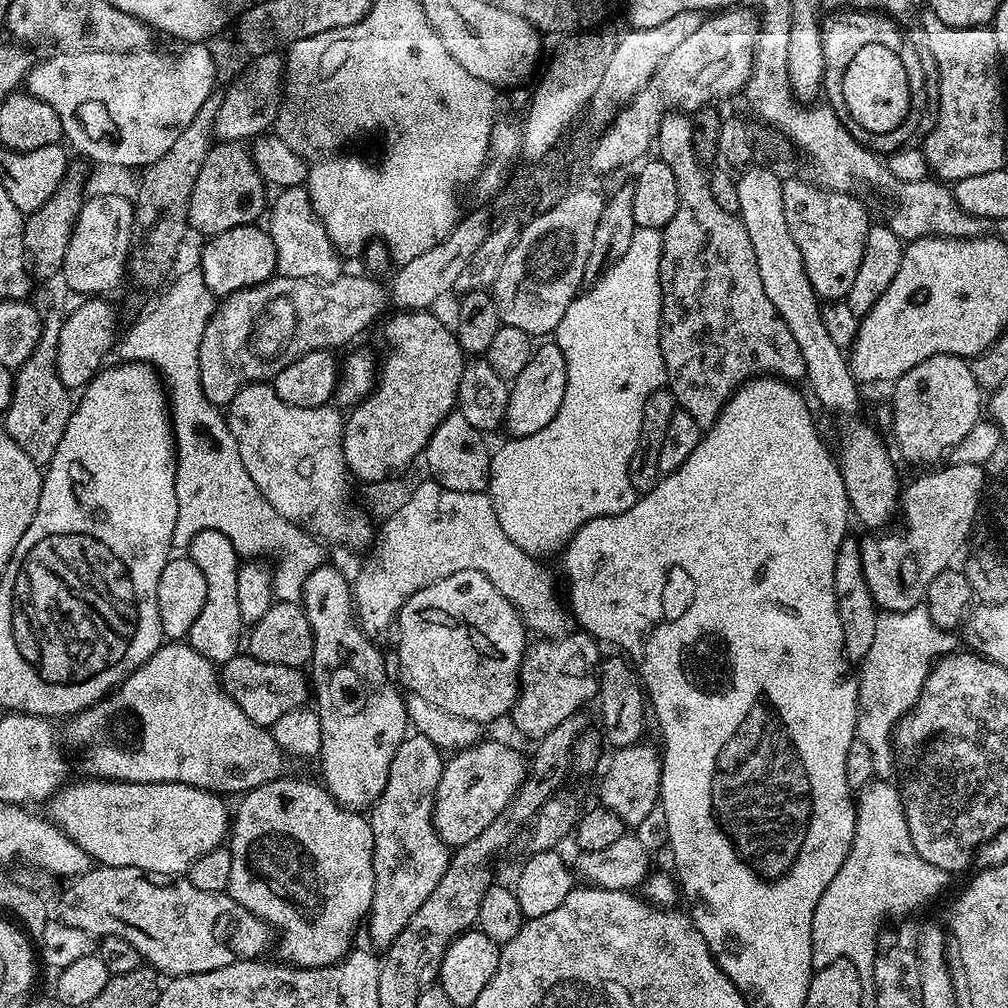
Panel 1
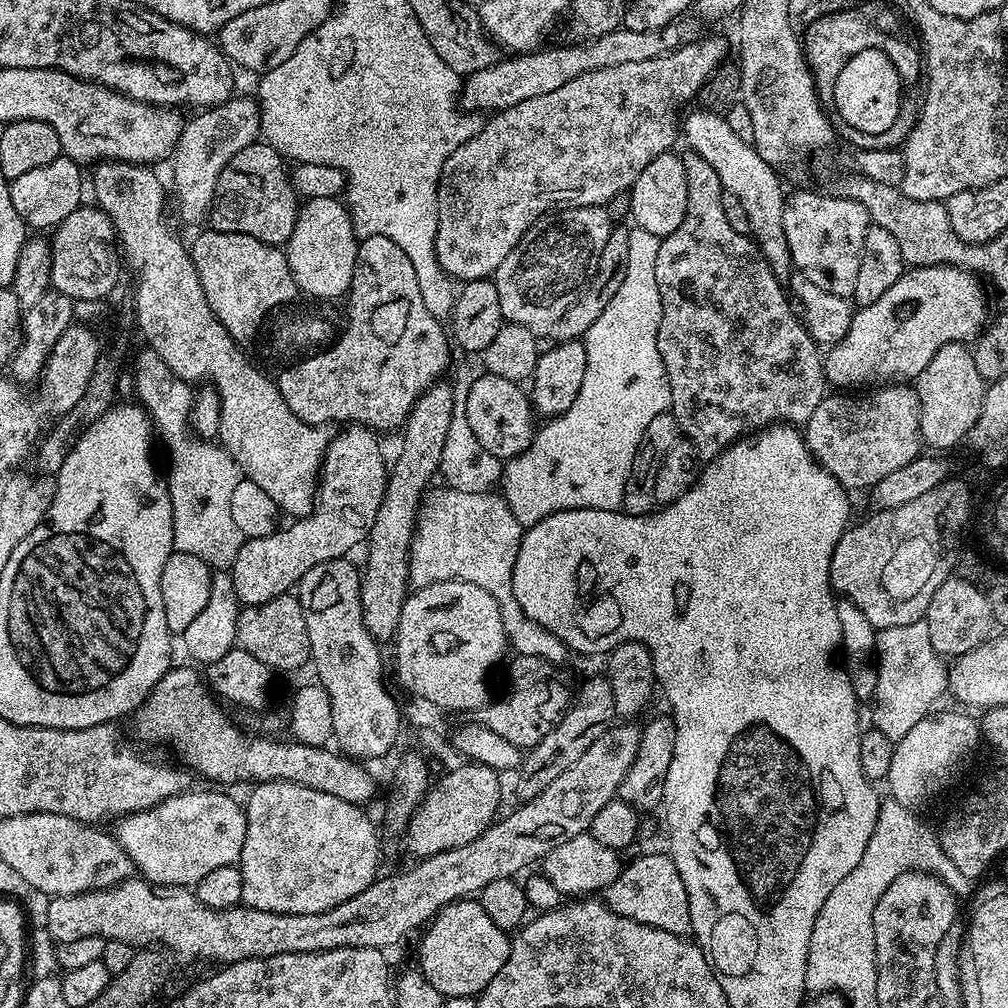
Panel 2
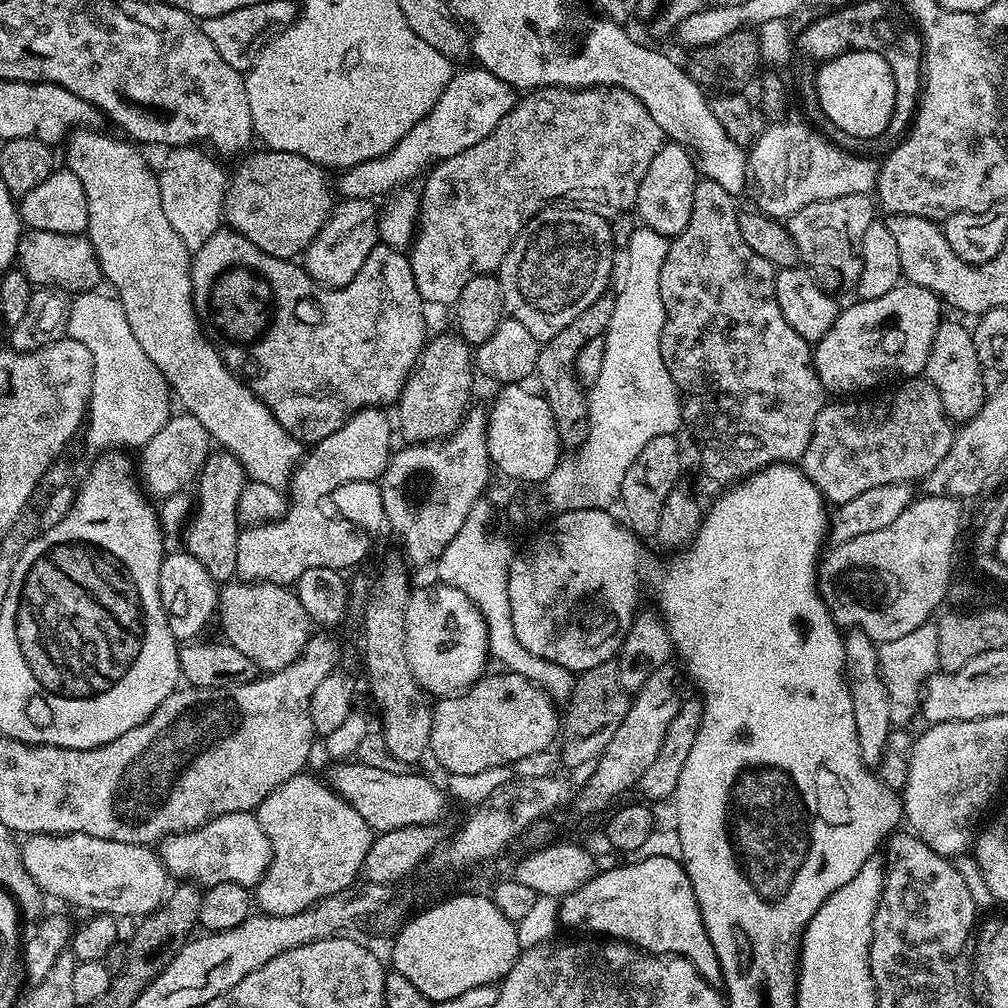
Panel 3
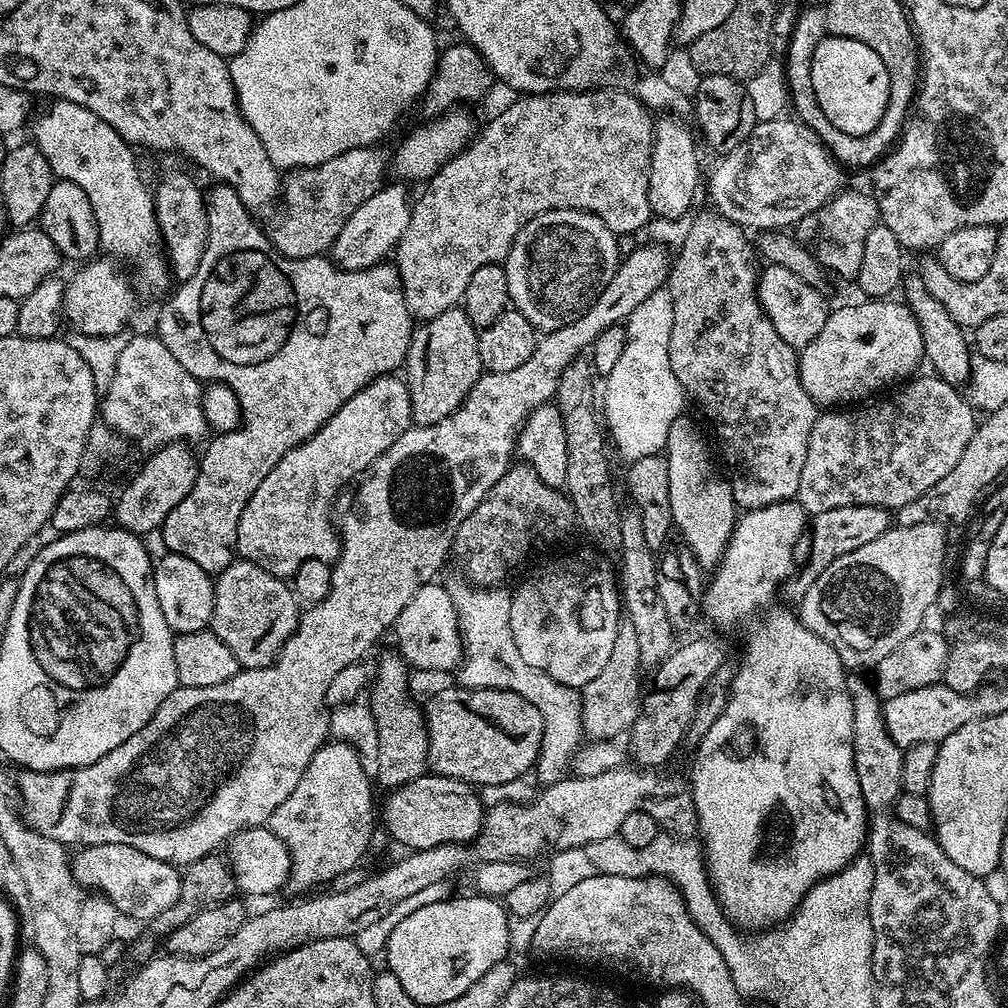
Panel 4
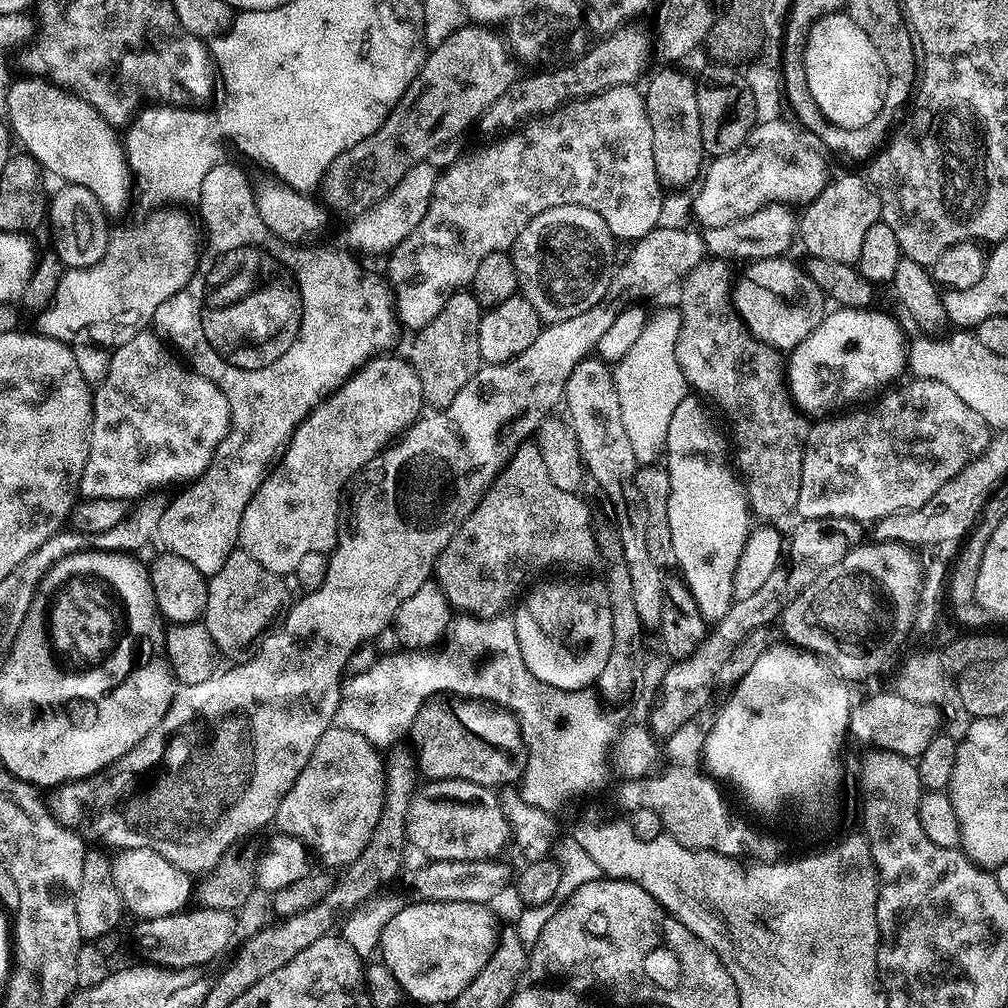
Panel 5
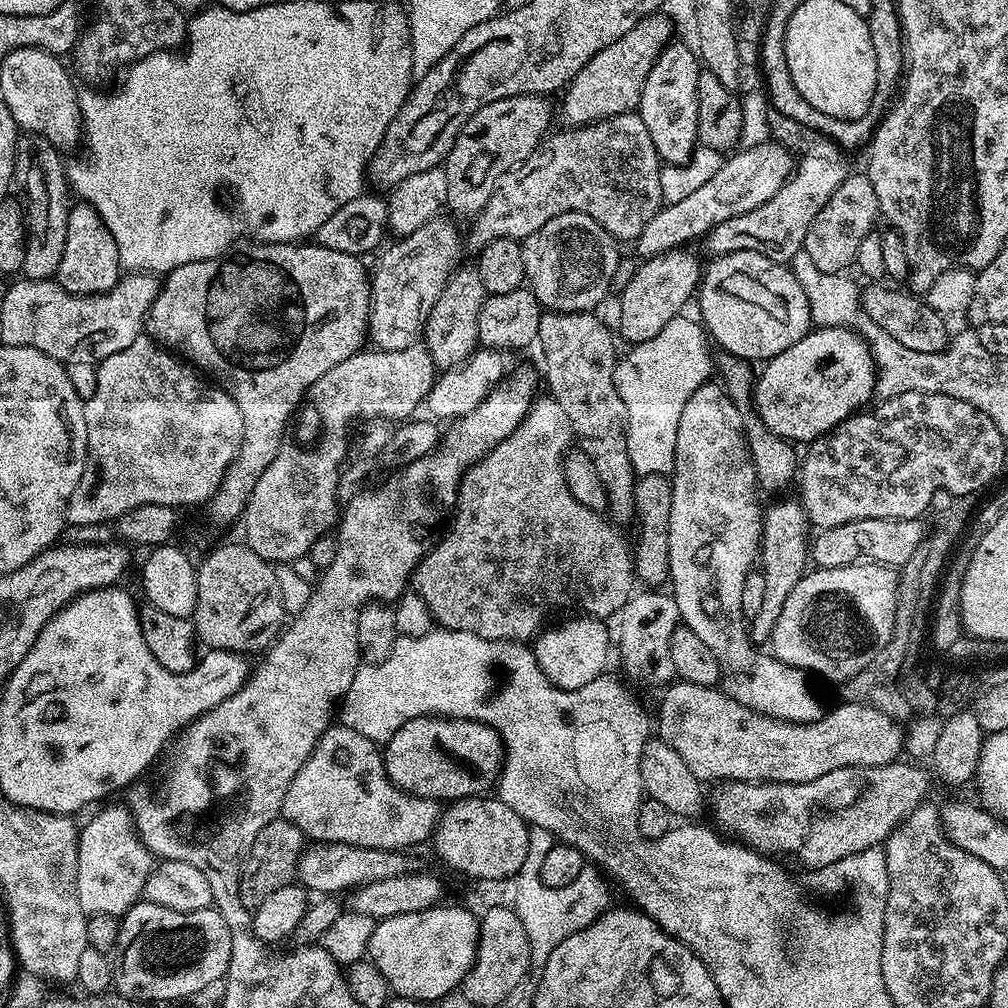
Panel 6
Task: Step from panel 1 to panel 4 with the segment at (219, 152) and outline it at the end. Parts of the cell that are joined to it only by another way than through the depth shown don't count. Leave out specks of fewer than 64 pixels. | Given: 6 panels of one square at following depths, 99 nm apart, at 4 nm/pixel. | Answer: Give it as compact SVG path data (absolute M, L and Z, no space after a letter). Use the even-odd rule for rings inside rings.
M369 146L366 148L346 150L342 154L338 154L334 158L330 158L326 162L322 162L313 168L298 168L289 171L282 180L282 201L284 200L284 212L278 213L277 216L269 222L269 224L266 224L268 240L272 243L272 247L275 248L277 252L281 252L283 256L289 256L290 258L310 258L311 256L325 255L338 238L338 234L342 230L342 226L346 226L346 218L350 218L350 214L354 214L354 210L358 210L358 206L362 206L362 202L366 198L370 198L375 194L375 192L378 192L381 188L385 187L386 179L384 180L384 172L386 176L386 173L390 168L390 156L387 151L384 153L382 149L383 147L380 146Z

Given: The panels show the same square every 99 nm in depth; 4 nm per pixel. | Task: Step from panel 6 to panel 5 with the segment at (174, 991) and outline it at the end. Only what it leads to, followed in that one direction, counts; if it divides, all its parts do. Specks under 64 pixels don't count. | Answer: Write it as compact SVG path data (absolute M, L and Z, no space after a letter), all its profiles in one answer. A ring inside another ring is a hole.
M194 908L137 923L136 948L149 960L145 960L149 965L165 970L203 969L204 964L218 959L227 950L228 943L232 940L233 913L222 908Z

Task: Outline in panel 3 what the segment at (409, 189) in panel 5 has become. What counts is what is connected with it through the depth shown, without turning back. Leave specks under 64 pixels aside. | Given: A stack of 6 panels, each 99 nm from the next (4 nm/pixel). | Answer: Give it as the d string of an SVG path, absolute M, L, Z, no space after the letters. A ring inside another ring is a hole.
M341 199L333 207L332 217L322 226L322 230L310 242L310 246L302 254L302 266L321 286L341 288L346 286L362 270L362 262L366 262L370 250L381 243L380 221L377 205L370 200Z

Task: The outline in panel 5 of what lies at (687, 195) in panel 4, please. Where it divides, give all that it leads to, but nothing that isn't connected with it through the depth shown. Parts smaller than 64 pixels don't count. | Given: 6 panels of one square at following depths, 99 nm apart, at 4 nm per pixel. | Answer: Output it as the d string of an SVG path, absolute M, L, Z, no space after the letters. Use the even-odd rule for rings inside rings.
M664 66L649 82L644 92L650 130L654 130L654 166L665 185L692 186L701 179L706 167L706 153L702 146L702 126L698 122L698 94L696 81L679 72L679 67Z

